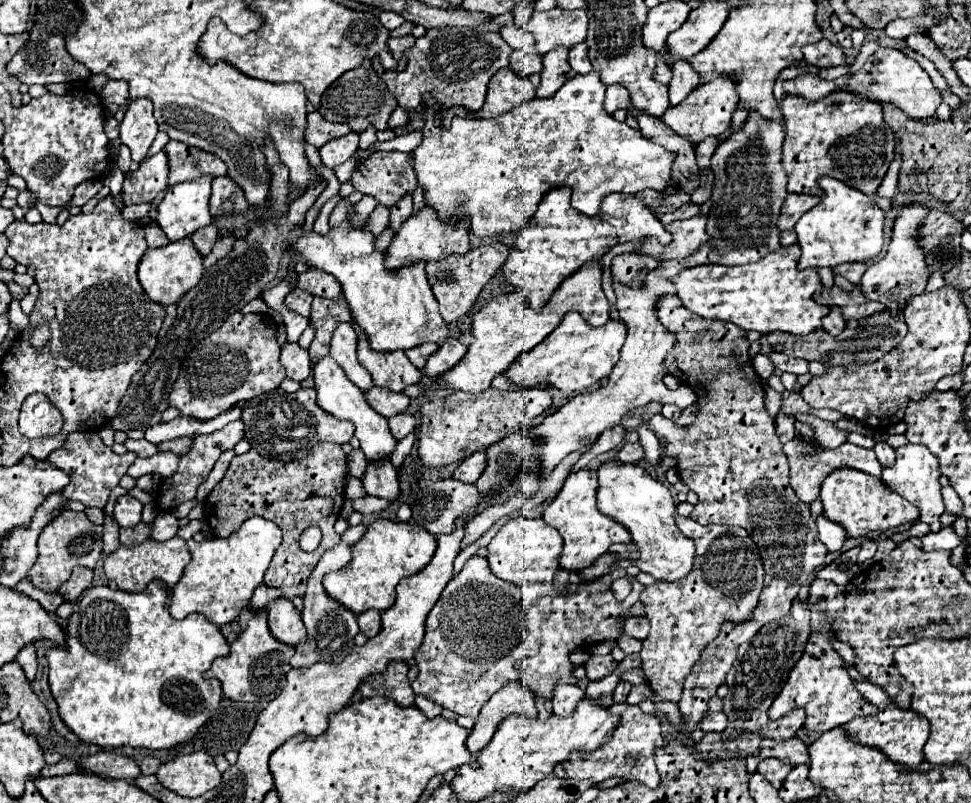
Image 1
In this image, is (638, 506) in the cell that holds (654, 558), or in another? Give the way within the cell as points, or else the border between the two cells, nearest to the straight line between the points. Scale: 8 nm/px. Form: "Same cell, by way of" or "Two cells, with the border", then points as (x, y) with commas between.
Same cell, by way of (653, 547)

